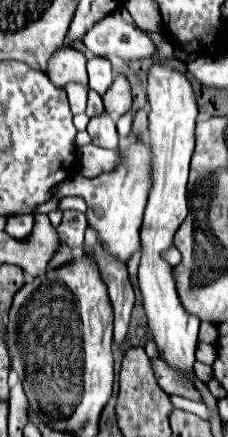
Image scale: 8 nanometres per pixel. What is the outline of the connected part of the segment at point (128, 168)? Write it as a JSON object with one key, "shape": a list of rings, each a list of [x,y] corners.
{"shape":[[[131,135],[131,147],[121,149],[121,161],[111,173],[103,173],[95,179],[87,179],[79,173],[65,179],[59,187],[53,189],[53,199],[63,199],[69,195],[81,197],[87,203],[87,223],[97,231],[97,239],[103,249],[117,261],[127,263],[135,251],[141,249],[139,229],[143,221],[143,211],[151,185],[151,153],[149,145],[143,139]]]}

